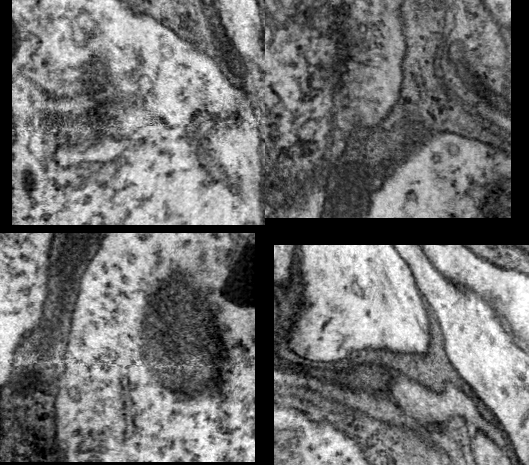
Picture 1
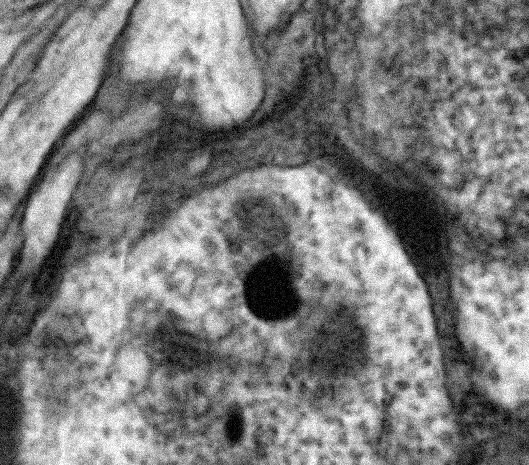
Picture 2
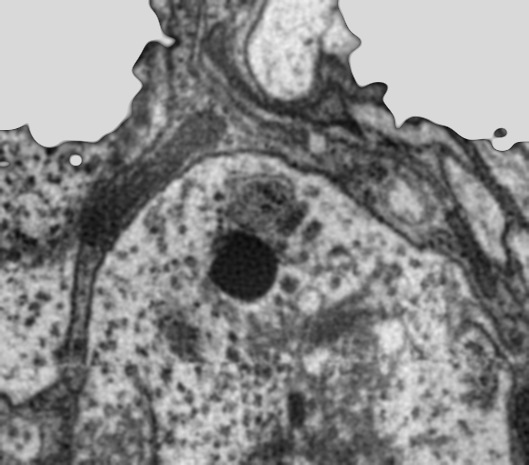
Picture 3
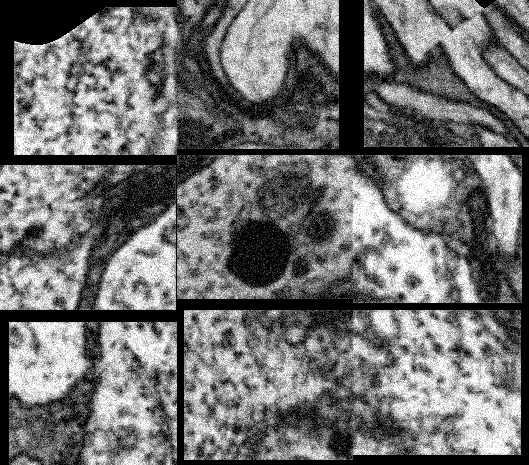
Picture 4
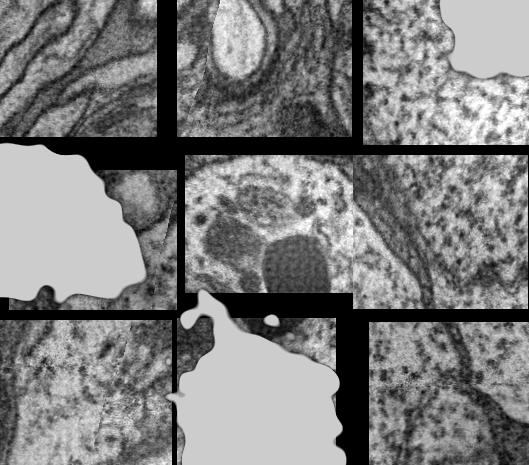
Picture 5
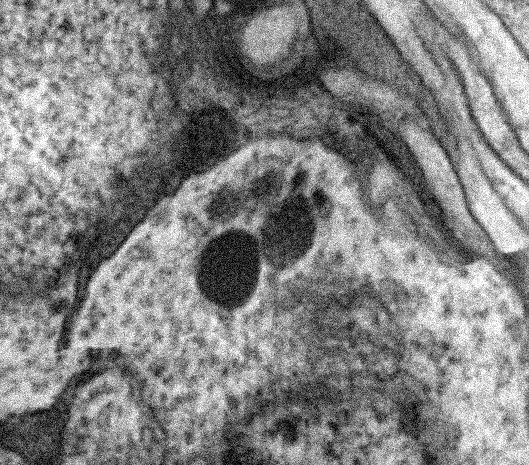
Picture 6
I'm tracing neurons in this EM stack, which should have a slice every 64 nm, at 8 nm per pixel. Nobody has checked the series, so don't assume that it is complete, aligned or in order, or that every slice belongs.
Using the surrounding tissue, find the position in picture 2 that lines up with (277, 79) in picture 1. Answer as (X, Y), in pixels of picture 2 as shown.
(491, 107)

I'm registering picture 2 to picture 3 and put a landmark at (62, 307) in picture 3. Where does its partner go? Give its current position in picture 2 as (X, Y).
(465, 321)

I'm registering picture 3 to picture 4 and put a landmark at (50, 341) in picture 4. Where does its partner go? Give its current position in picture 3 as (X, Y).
(37, 346)

